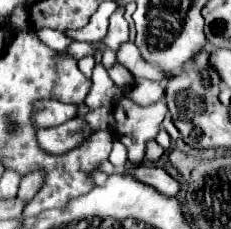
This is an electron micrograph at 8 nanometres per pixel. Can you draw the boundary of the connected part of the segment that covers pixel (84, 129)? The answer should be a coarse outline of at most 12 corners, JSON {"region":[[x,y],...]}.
{"region":[[81,116],[61,126],[37,130],[47,154],[81,146],[93,130]]}

